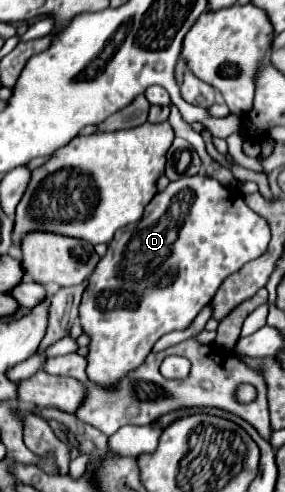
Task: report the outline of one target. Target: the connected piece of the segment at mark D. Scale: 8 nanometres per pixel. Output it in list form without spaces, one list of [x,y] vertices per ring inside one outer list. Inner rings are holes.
[[[202,173],[172,181],[148,203],[140,223],[116,231],[106,255],[88,279],[80,303],[80,325],[92,339],[86,369],[90,381],[98,387],[118,387],[126,375],[144,363],[162,335],[186,329],[200,309],[214,299],[220,283],[228,275],[236,273],[244,263],[258,259],[266,251],[268,239],[268,223],[246,207],[242,193],[236,187],[222,187],[216,179]]]

